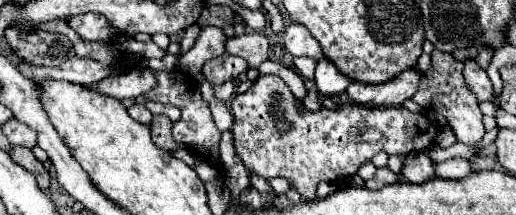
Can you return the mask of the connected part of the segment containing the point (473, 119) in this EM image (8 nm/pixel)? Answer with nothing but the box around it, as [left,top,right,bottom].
[414,50,486,148]

